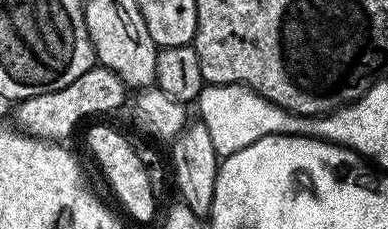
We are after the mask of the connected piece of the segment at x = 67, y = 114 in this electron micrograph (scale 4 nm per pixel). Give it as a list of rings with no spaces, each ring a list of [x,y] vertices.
[[[95,65],[83,77],[75,77],[71,85],[55,89],[51,93],[39,93],[30,99],[22,99],[16,104],[16,126],[27,135],[36,135],[38,139],[65,141],[65,138],[84,121],[88,115],[105,115],[125,103],[127,88],[125,82],[111,69]]]

